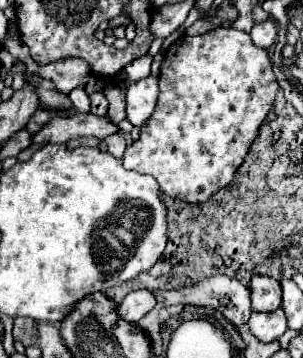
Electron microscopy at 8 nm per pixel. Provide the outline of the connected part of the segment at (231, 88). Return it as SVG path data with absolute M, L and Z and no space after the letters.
M216 27L214 31L196 37L182 35L164 53L158 85L160 95L156 111L152 113L152 121L144 125L140 139L126 149L122 163L126 169L152 175L164 195L190 205L202 205L214 193L232 183L258 135L260 123L272 109L278 83L268 51L256 49L250 35L234 27Z

